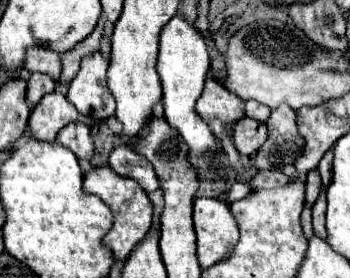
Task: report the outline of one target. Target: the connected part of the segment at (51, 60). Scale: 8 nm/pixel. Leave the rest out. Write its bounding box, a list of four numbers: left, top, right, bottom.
[23,47,61,79]

